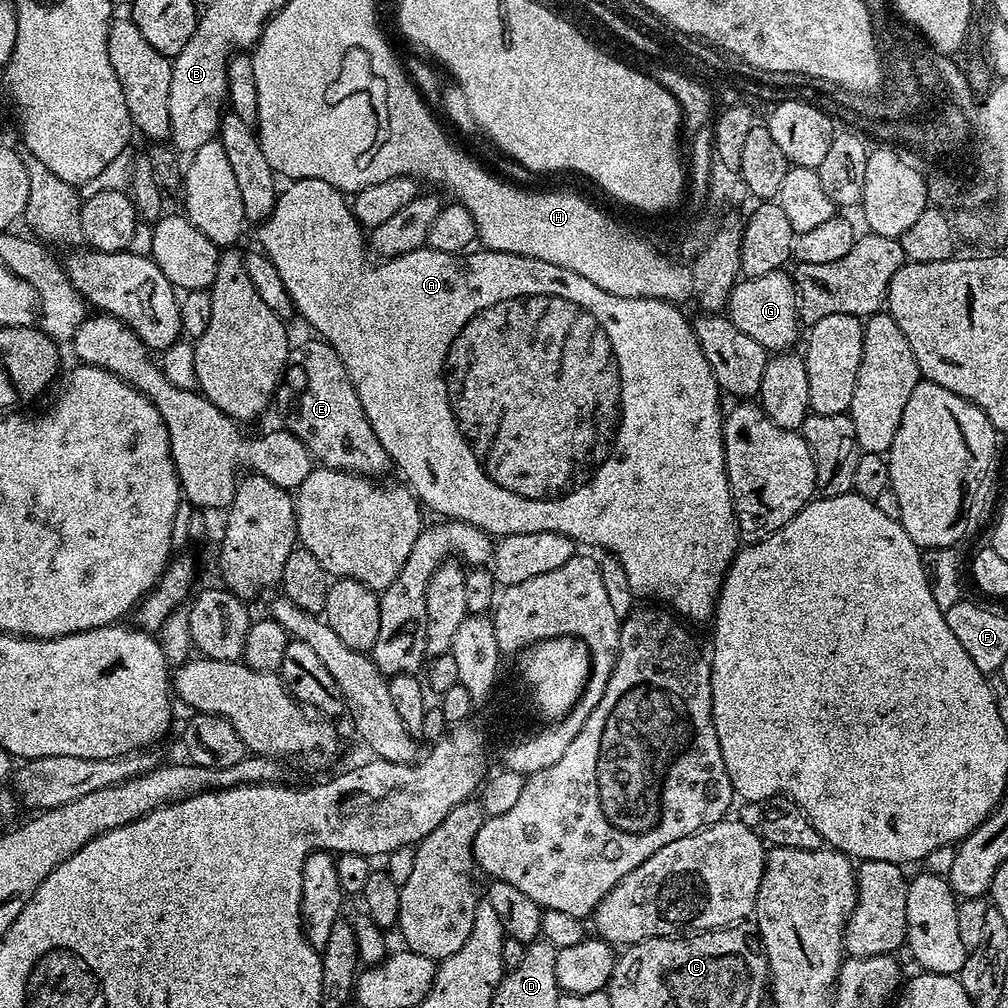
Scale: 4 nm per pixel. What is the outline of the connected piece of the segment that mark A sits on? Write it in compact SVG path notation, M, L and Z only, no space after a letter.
M306 178L305 180L293 180L287 185L289 188L279 193L276 198L274 210L264 219L263 224L259 225L260 244L264 255L274 262L274 267L278 270L279 277L282 278L286 290L292 299L293 309L301 316L310 327L313 333L318 334L319 339L328 341L328 345L338 354L354 382L354 390L358 390L358 398L362 402L362 410L366 410L366 418L370 426L374 426L374 434L378 434L378 442L386 446L386 454L390 454L393 465L405 476L407 487L416 493L416 499L420 501L425 509L437 512L437 517L449 520L461 520L467 524L478 526L489 536L499 538L510 534L534 534L542 530L550 530L558 534L566 534L571 540L576 541L577 545L593 544L596 548L604 548L607 555L618 558L622 566L626 569L626 578L630 578L630 590L637 597L645 596L645 601L659 602L667 606L677 617L688 620L708 620L713 619L716 611L716 599L720 596L720 588L724 585L724 575L732 565L732 560L737 554L738 545L741 543L740 533L737 532L735 510L732 508L732 498L730 486L726 474L726 464L724 462L724 425L722 423L722 408L720 412L721 389L716 387L716 379L698 346L696 329L679 312L677 305L671 300L655 300L654 298L618 298L614 294L606 294L606 290L598 290L594 282L587 278L582 278L582 274L574 274L562 266L554 266L550 262L535 260L529 256L519 256L509 252L490 252L487 250L469 250L463 254L453 254L451 252L439 252L427 246L414 250L410 254L393 256L385 259L380 264L371 264L369 249L366 247L366 232L360 227L360 223L354 218L351 203L346 199L345 193L338 191L330 182L322 182L318 178Z

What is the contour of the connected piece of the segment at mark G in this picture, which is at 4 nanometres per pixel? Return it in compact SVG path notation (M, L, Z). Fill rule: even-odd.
M784 270L737 280L728 296L726 315L742 334L750 334L754 342L772 354L791 349L792 343L802 336L802 321L796 315L796 285Z

